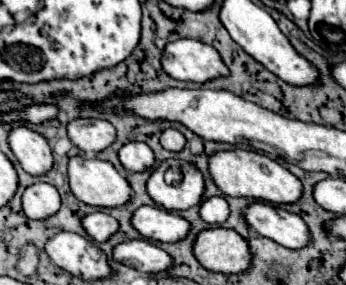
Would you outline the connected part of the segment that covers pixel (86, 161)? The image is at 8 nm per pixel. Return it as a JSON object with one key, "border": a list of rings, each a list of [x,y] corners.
{"border":[[[74,156],[68,164],[70,188],[78,200],[98,208],[118,208],[132,200],[132,186],[104,160]]]}

